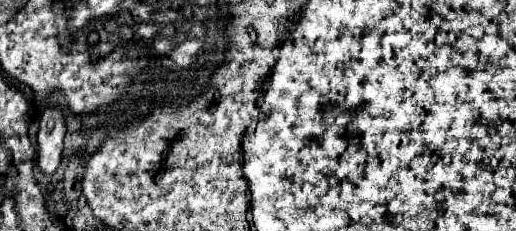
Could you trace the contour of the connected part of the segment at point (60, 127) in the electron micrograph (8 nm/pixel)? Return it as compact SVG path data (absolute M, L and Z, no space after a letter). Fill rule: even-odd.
M47 109L41 117L37 133L37 167L43 175L53 175L59 167L65 131L65 119L61 111Z

